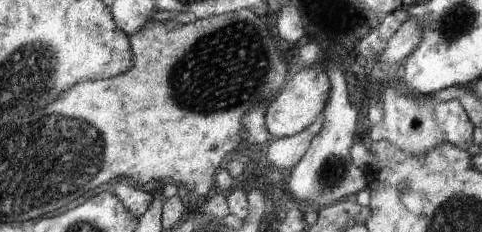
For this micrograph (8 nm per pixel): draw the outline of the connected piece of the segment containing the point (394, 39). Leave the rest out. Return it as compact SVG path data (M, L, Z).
M408 18L398 31L388 41L386 49L381 53L381 61L394 65L406 59L416 51L417 45L422 41L423 27L414 18Z

